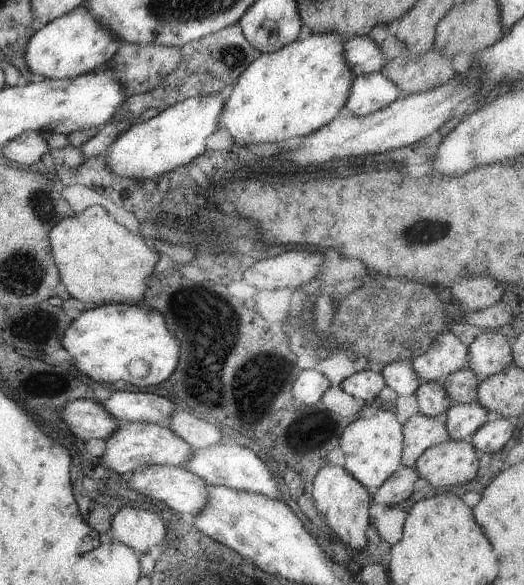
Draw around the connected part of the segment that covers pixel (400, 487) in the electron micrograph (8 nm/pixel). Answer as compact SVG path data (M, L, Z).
M398 464L396 471L384 481L376 490L371 492L371 500L378 504L394 506L405 501L414 491L413 483L419 475L411 467Z

